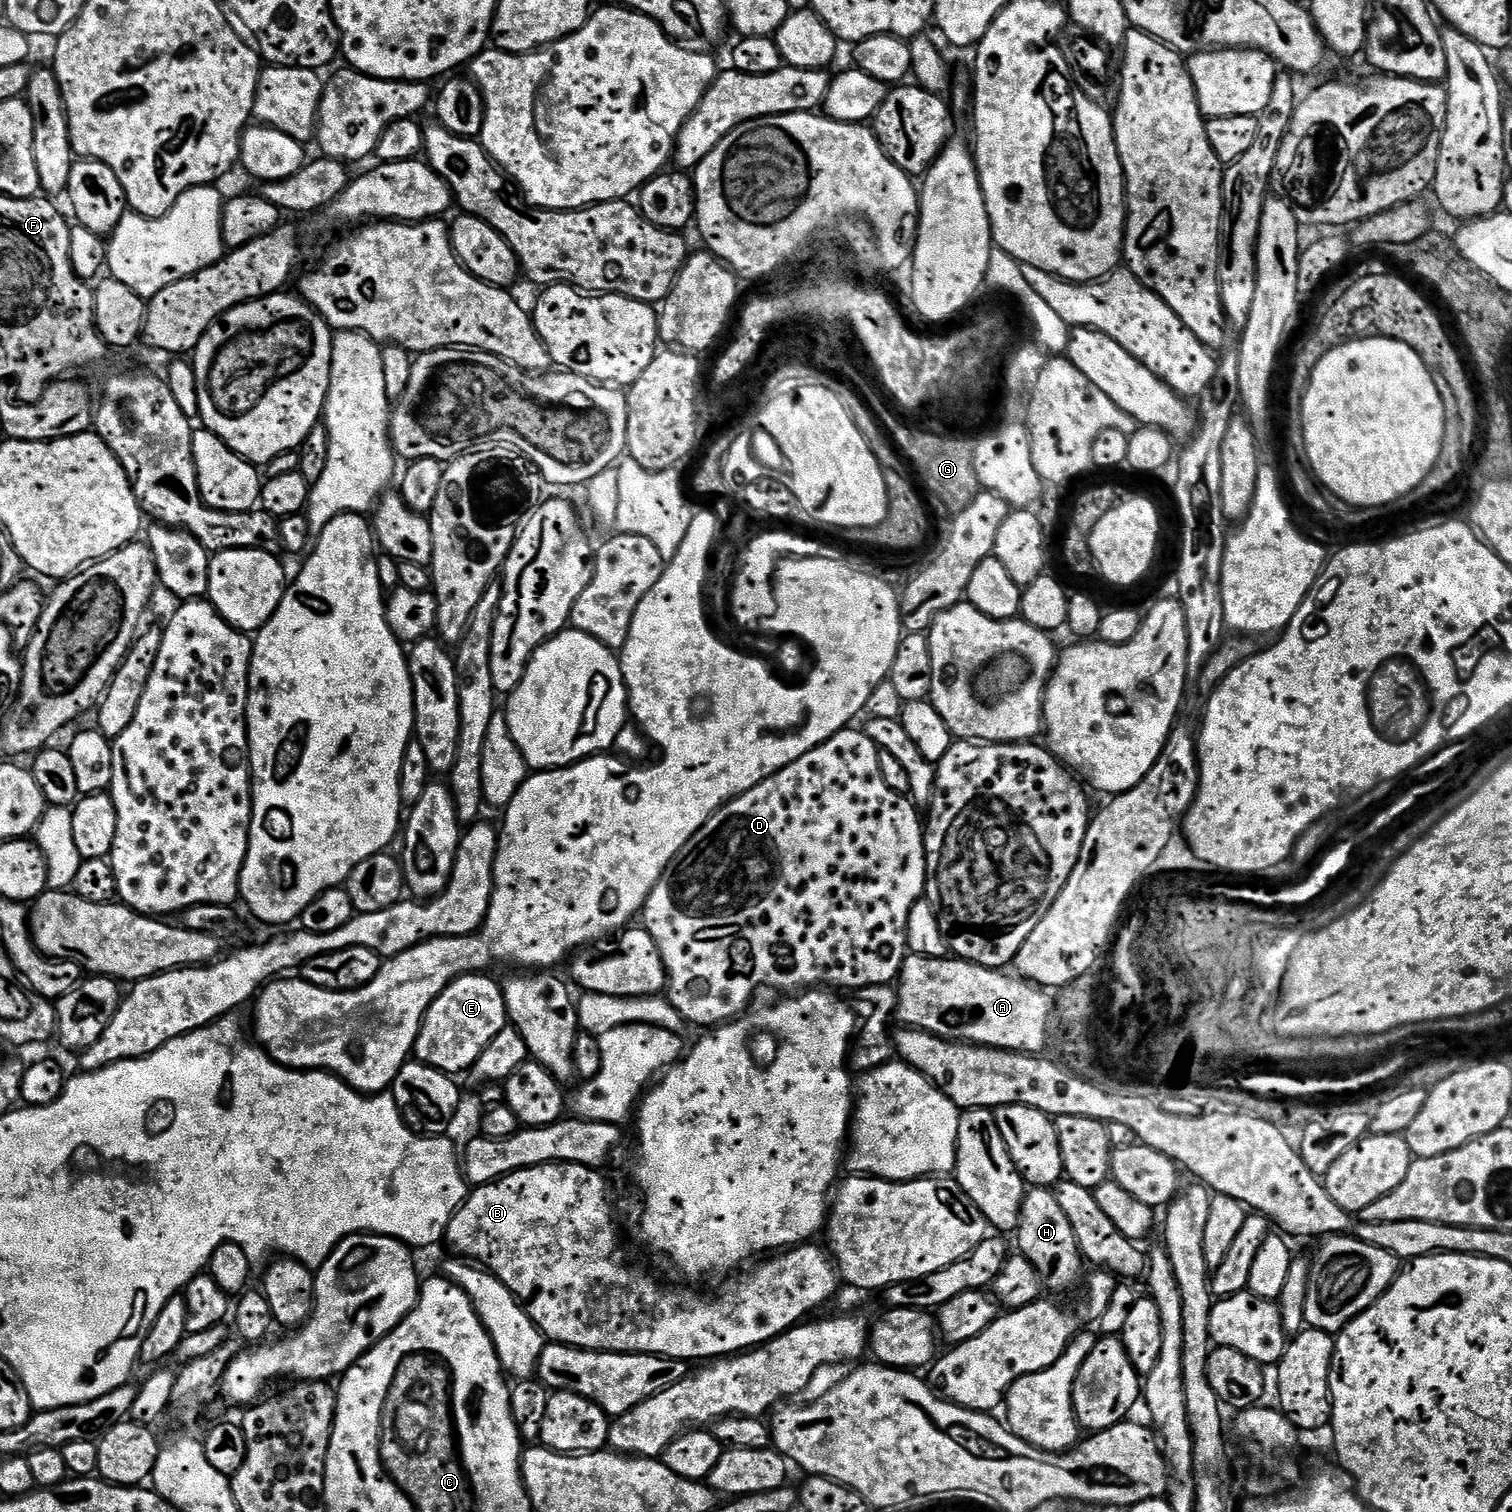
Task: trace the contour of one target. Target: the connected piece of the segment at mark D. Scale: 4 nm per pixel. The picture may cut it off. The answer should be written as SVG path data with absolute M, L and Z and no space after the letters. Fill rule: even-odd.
M856 726L844 728L838 734L834 734L826 742L822 742L822 746L818 746L814 750L810 750L806 754L802 754L802 758L798 758L798 762L790 762L790 766L786 766L782 770L778 770L770 778L766 778L762 782L758 782L758 786L754 786L750 790L746 790L746 794L742 794L738 798L734 798L729 804L725 804L723 808L717 810L706 822L706 826L702 826L702 830L698 830L698 834L694 834L694 838L690 838L690 842L686 842L686 846L681 850L679 856L675 856L670 862L670 866L662 874L662 878L654 886L654 890L650 894L650 898L644 904L642 913L642 927L650 934L650 938L654 938L654 942L660 951L660 957L664 963L664 968L668 972L668 986L666 989L666 999L674 1006L674 1010L678 1010L678 1014L682 1014L685 1025L692 1024L708 1024L704 1026L719 1026L727 1024L728 1021L743 1016L753 1003L755 994L759 988L777 988L777 993L792 994L797 990L812 990L817 986L827 986L832 990L844 990L840 988L853 988L859 990L869 988L870 986L878 986L879 984L891 985L893 981L899 977L900 967L904 964L905 956L909 955L908 950L908 923L910 922L910 910L914 910L914 902L918 902L925 895L928 887L928 867L926 866L926 850L924 849L924 824L922 816L918 811L917 805L903 792L895 792L890 790L890 786L886 786L886 778L882 778L882 766L880 765L881 751L876 747L864 730Z

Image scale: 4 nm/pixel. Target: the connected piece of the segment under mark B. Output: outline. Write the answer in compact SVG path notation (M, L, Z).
M543 1164L542 1166L534 1166L533 1168L527 1168L526 1170L518 1170L517 1172L511 1172L506 1174L500 1180L495 1180L489 1184L481 1184L479 1186L473 1187L468 1193L468 1199L465 1200L464 1205L457 1210L455 1214L450 1218L448 1223L448 1230L446 1233L446 1244L449 1244L453 1248L455 1255L457 1257L463 1258L468 1262L475 1262L479 1267L483 1268L484 1271L490 1273L494 1278L498 1278L498 1282L502 1282L502 1286L506 1286L506 1290L510 1290L510 1294L514 1294L516 1299L524 1305L526 1314L534 1322L534 1326L538 1326L538 1330L542 1333L545 1338L547 1338L553 1344L567 1344L570 1348L585 1348L586 1350L594 1350L595 1352L644 1352L648 1356L665 1356L671 1360L687 1360L689 1362L695 1362L695 1360L704 1360L700 1362L711 1362L717 1358L727 1358L729 1356L735 1356L741 1352L747 1352L754 1348L759 1348L761 1344L769 1344L776 1336L781 1336L784 1332L789 1332L792 1328L795 1328L797 1324L807 1321L809 1317L813 1314L811 1312L816 1312L824 1303L835 1301L836 1293L840 1291L842 1287L842 1281L840 1278L839 1271L829 1253L825 1251L823 1247L819 1248L819 1243L809 1242L807 1244L798 1244L794 1248L790 1248L781 1251L779 1254L769 1255L767 1258L761 1259L759 1263L755 1265L756 1269L753 1270L749 1276L744 1276L740 1281L732 1280L724 1289L721 1290L717 1296L703 1296L700 1292L691 1292L688 1288L663 1288L658 1281L652 1276L647 1276L644 1272L639 1272L636 1268L627 1268L624 1265L624 1252L620 1249L620 1232L616 1229L616 1220L612 1217L612 1204L608 1201L608 1184L604 1181L603 1171L597 1170L595 1168L587 1168L581 1164Z

